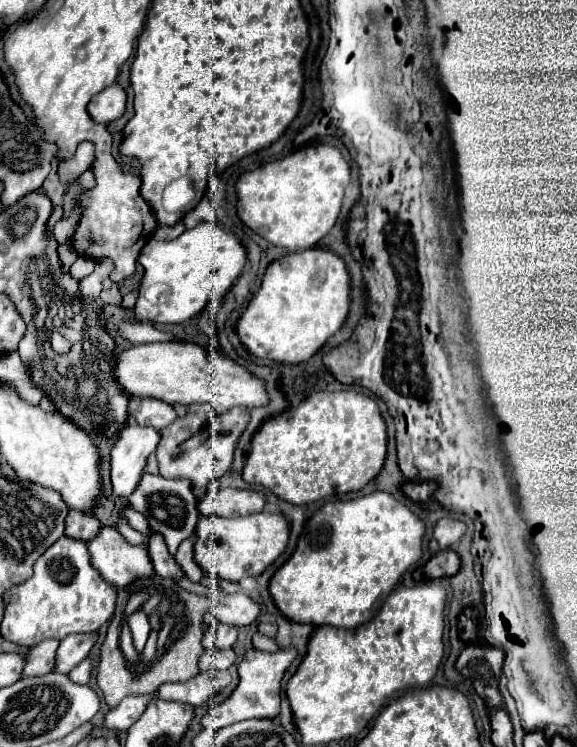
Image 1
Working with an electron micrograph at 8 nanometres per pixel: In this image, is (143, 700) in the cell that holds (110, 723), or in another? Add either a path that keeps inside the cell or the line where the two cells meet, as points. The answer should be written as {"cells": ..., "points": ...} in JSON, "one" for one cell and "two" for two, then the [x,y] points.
{"cells":"one","points":[[122,706]]}

